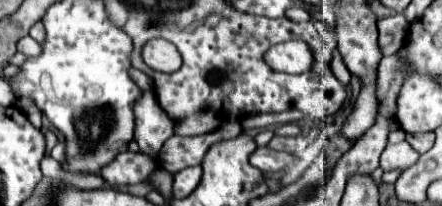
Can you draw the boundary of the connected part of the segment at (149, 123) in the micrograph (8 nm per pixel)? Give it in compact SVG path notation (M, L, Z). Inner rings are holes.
M143 91L143 95L133 105L135 113L135 141L139 149L157 159L163 143L173 137L175 121L159 107L153 91Z

